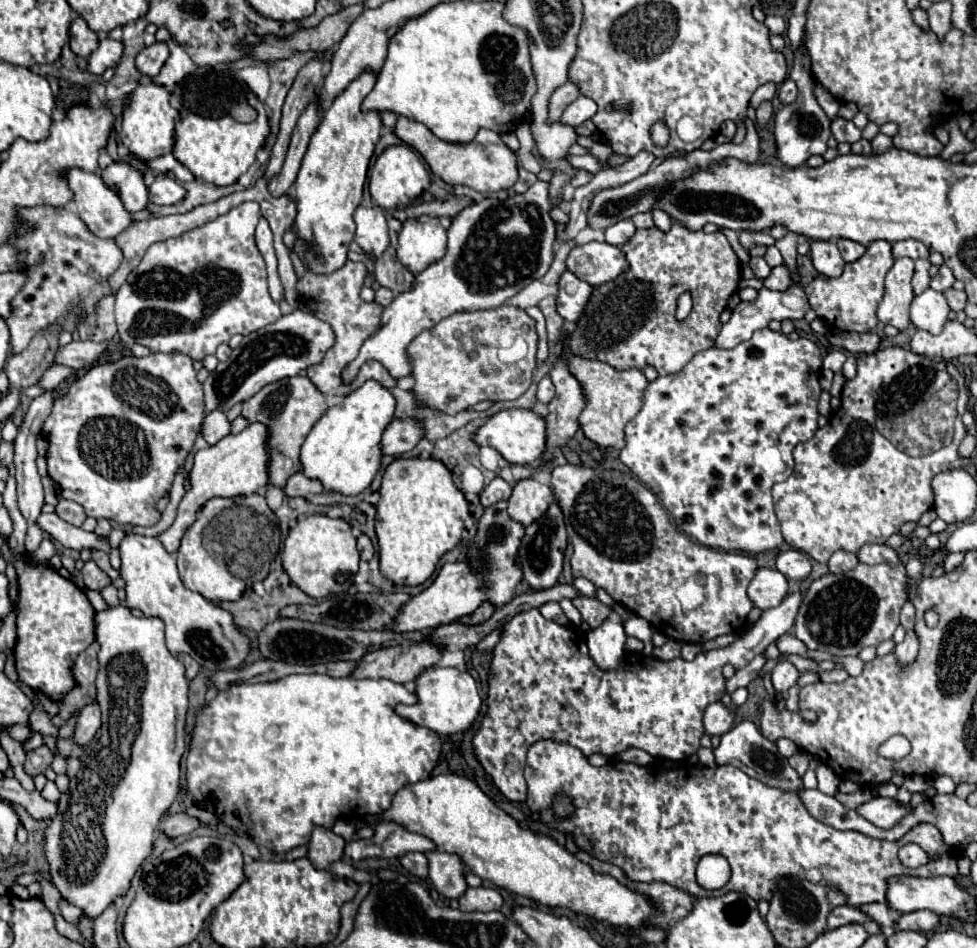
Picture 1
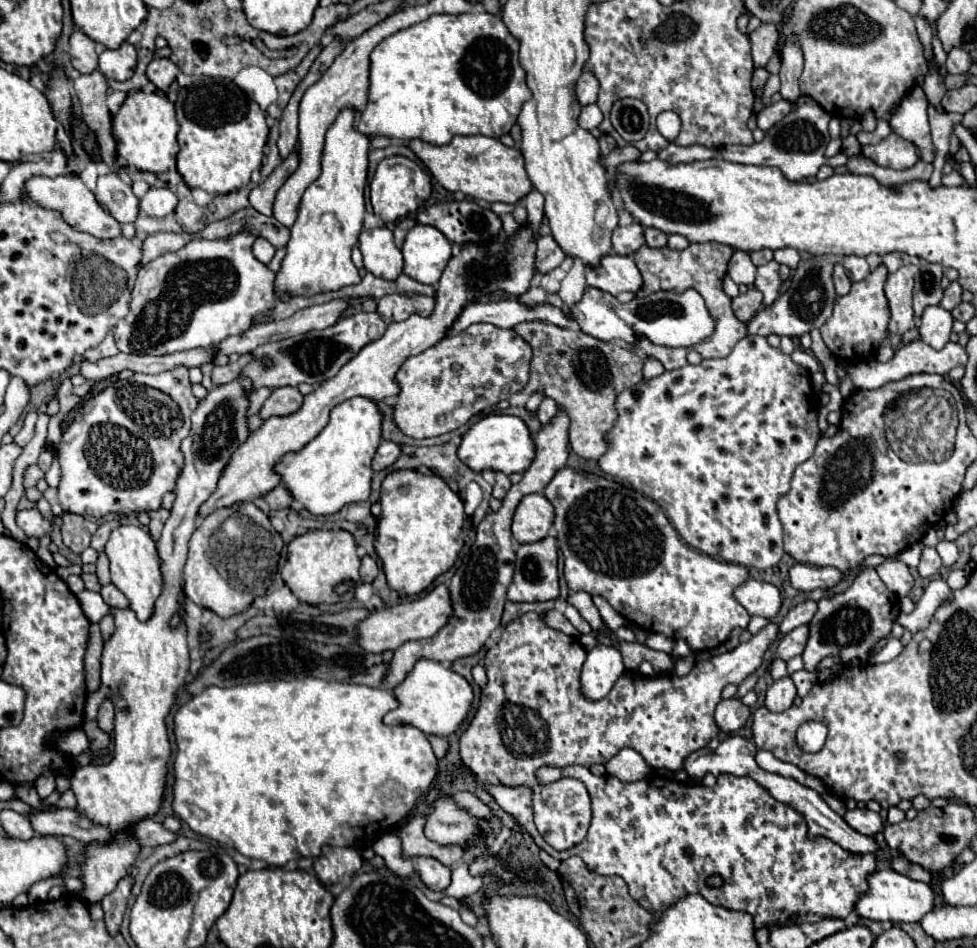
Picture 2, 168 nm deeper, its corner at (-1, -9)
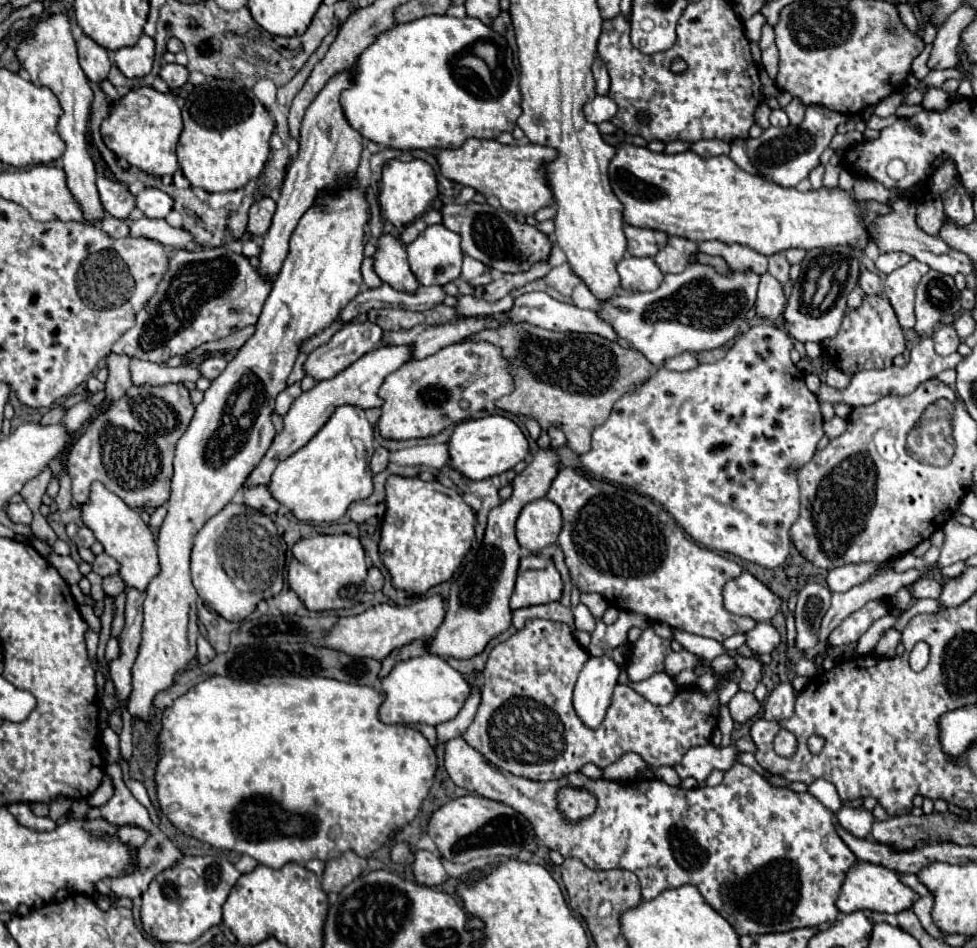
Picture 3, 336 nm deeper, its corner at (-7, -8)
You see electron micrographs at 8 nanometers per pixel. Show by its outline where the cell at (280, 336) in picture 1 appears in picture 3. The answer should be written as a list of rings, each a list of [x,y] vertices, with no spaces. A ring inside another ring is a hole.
[[[371,322],[345,324],[327,344],[313,350],[305,362],[305,372],[315,380],[327,380],[343,372],[381,342],[383,330]]]

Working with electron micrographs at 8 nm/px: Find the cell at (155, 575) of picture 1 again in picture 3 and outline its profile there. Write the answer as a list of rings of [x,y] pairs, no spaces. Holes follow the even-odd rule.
[[[95,482],[91,484],[89,500],[81,506],[81,520],[103,544],[105,554],[113,556],[121,564],[119,576],[123,578],[123,582],[137,590],[145,590],[151,578],[159,572],[159,562],[153,534],[149,526],[141,520],[139,512],[135,508],[129,508],[117,494],[109,492],[101,482]]]

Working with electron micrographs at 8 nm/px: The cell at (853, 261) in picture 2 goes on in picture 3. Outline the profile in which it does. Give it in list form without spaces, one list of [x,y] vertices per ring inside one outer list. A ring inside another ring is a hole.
[[[863,268],[863,272],[861,272],[861,278],[859,278],[859,286],[863,288],[863,292],[865,294],[881,294],[881,286],[883,286],[883,280],[877,276],[877,274],[873,274],[873,272],[869,272],[869,270],[865,270]]]

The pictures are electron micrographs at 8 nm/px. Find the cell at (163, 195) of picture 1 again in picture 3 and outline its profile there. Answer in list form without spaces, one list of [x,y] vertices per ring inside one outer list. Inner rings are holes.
[[[145,188],[135,196],[135,204],[147,218],[165,218],[173,208],[171,196],[159,188]]]

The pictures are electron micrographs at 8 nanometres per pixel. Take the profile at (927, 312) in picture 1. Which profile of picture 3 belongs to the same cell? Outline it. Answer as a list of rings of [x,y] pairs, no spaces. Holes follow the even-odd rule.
[[[939,326],[933,332],[933,340],[935,340],[935,352],[939,356],[949,356],[957,350],[957,346],[961,344],[957,332],[953,326]]]

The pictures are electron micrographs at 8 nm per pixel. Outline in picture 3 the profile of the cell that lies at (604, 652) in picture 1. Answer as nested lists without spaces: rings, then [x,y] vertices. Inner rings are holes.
[[[609,656],[589,658],[583,666],[573,690],[573,708],[587,728],[595,730],[603,722],[617,678],[619,666]]]

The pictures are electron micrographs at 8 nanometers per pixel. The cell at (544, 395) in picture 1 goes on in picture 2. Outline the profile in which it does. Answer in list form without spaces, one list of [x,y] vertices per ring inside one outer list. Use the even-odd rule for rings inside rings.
[[[545,397],[537,409],[537,417],[539,417],[541,425],[545,425],[555,413],[557,413],[557,403],[551,397]]]

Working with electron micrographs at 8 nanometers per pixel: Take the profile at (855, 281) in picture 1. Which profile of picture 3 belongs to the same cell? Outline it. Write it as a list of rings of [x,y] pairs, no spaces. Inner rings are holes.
[[[865,296],[861,308],[845,314],[839,334],[831,340],[821,342],[821,346],[841,372],[845,372],[847,376],[855,376],[857,372],[867,368],[893,366],[893,358],[905,352],[905,336],[891,304],[881,296]]]

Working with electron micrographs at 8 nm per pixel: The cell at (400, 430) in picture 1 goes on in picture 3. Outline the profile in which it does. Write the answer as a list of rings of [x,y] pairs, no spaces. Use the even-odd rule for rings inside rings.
[[[377,448],[373,458],[371,458],[371,472],[377,474],[377,472],[383,472],[387,468],[387,458],[389,458],[389,452],[385,448]]]

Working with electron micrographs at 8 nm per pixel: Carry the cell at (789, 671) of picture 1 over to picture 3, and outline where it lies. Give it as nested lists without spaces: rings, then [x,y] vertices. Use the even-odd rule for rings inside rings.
[[[779,684],[765,700],[765,720],[787,720],[793,716],[795,706],[795,690],[791,684]]]

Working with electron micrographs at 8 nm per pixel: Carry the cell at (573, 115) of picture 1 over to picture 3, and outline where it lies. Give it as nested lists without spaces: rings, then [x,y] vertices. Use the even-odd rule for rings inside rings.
[[[595,96],[591,102],[583,106],[583,114],[589,122],[601,124],[605,120],[611,120],[617,112],[617,104],[609,96]]]

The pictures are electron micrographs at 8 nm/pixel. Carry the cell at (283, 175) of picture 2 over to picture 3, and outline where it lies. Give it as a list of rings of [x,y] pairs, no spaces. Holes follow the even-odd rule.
[[[267,196],[259,198],[251,210],[249,210],[249,224],[247,224],[247,234],[253,240],[259,240],[267,234],[269,226],[271,226],[271,218],[275,214],[275,202]]]

